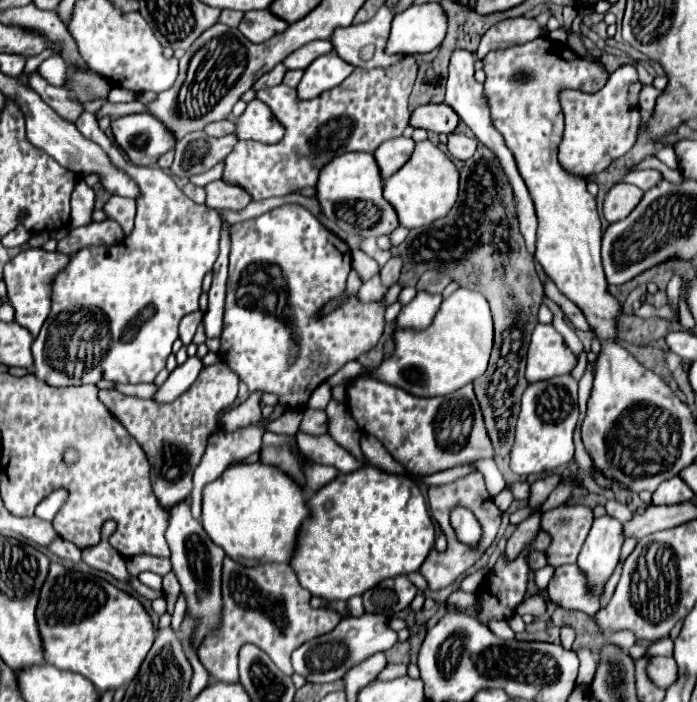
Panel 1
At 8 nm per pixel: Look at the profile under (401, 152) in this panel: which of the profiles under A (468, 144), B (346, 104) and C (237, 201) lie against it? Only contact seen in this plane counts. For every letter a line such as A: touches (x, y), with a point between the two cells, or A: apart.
A: apart
B: touches (386, 141)
C: apart

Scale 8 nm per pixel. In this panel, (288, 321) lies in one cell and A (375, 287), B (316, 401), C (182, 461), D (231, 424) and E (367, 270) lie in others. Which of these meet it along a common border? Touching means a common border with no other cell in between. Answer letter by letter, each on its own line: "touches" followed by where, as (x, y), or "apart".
A: touches (366, 303)
B: touches (311, 394)
C: touches (231, 370)
D: touches (258, 390)
E: touches (350, 259)

